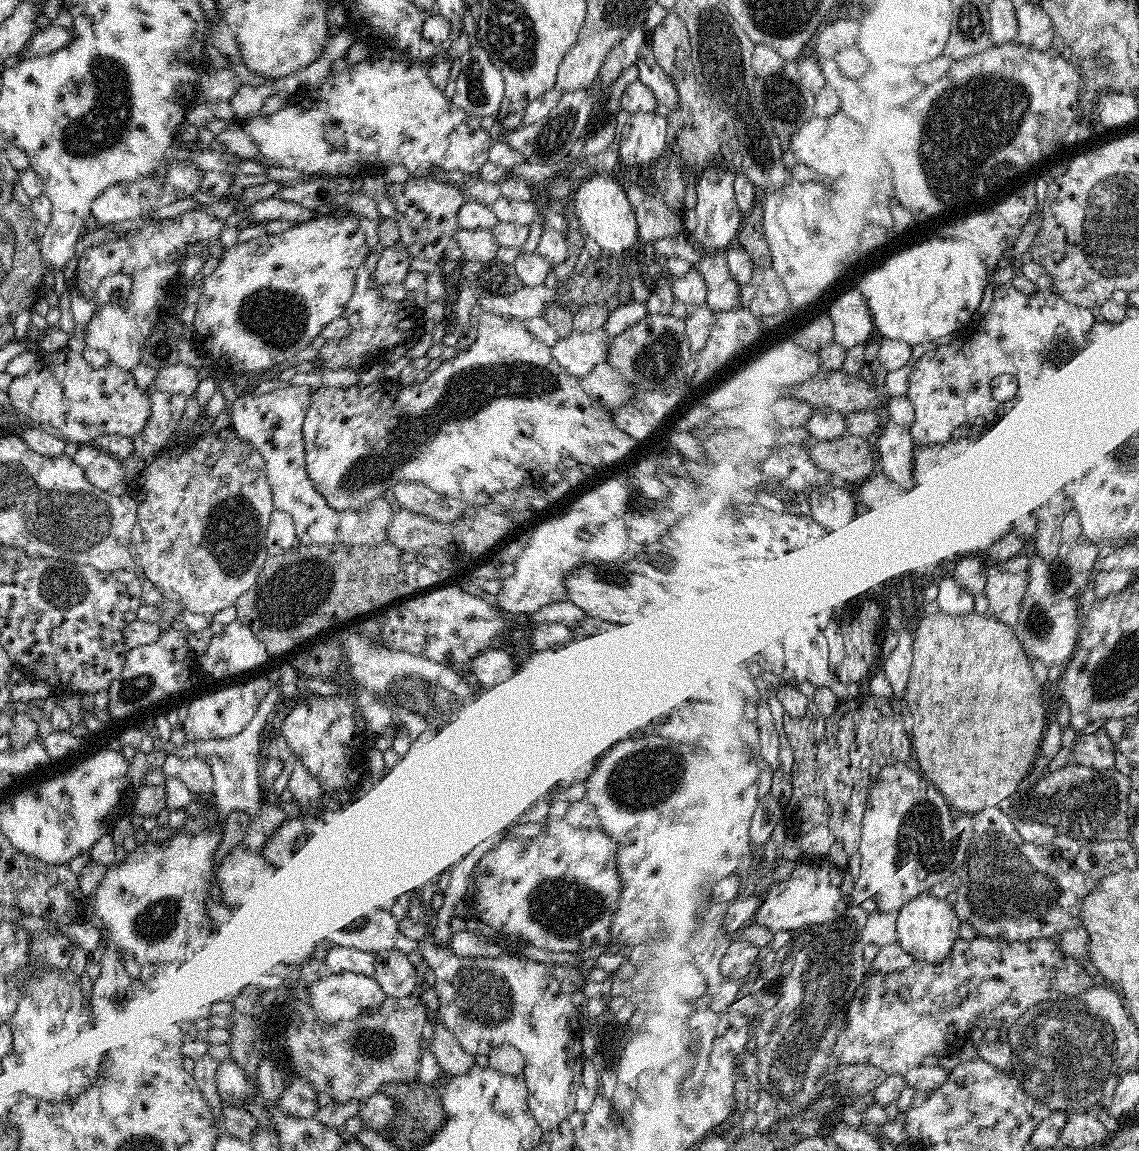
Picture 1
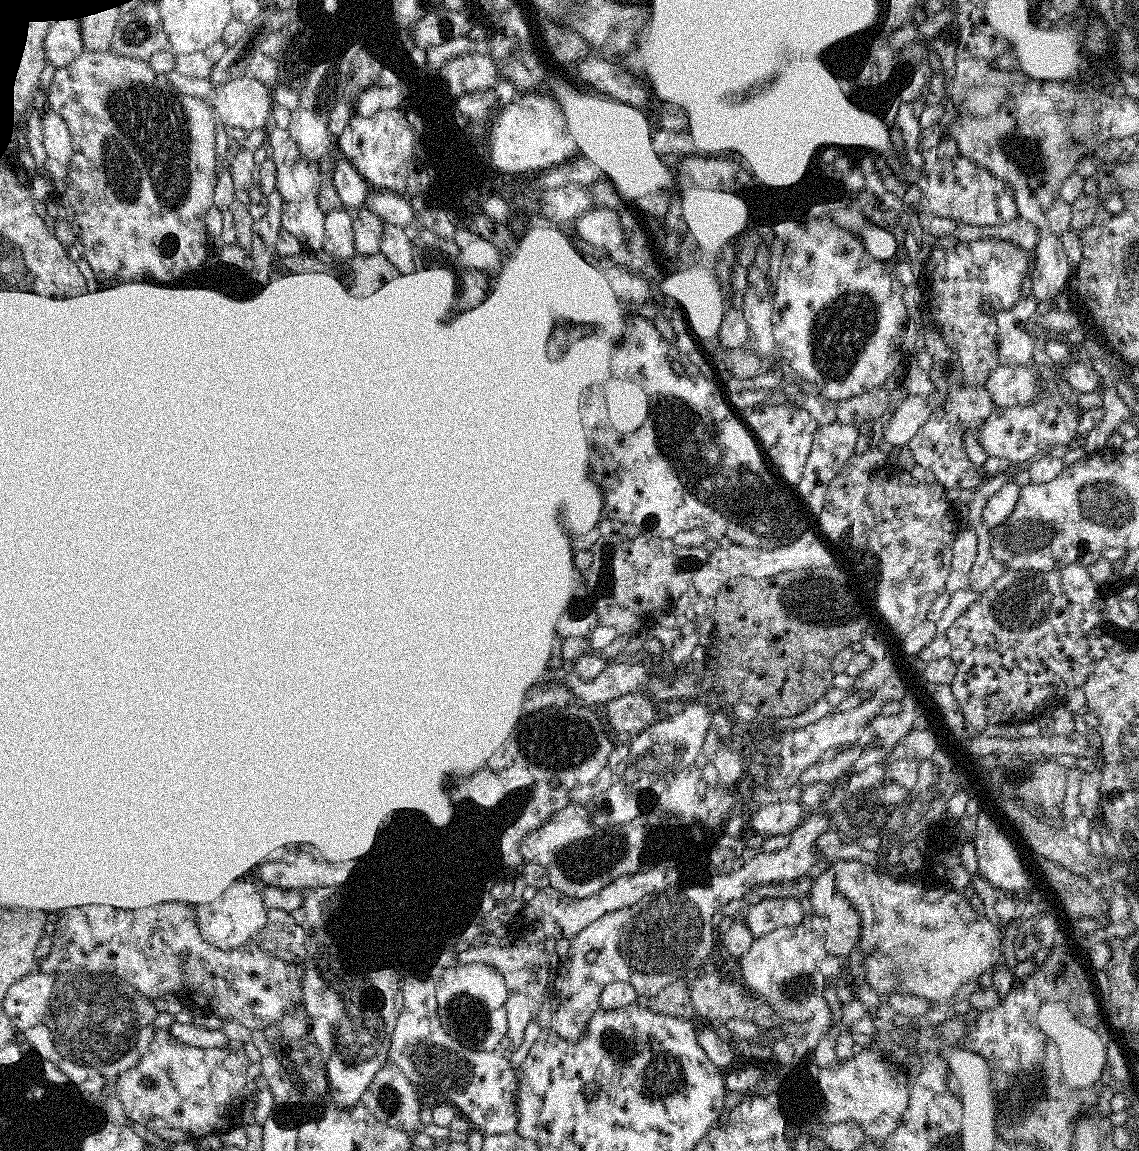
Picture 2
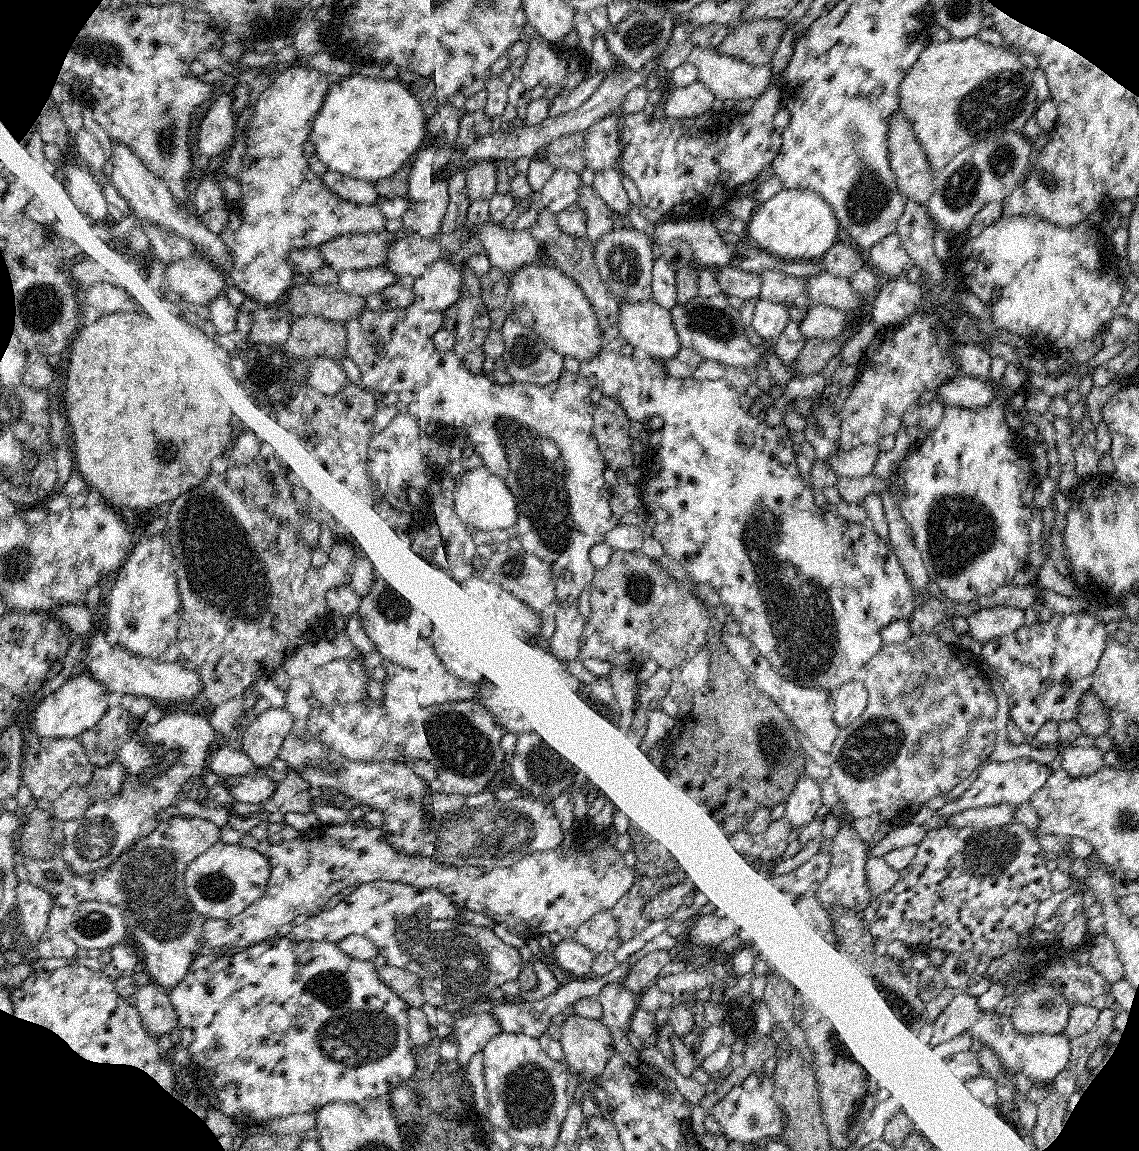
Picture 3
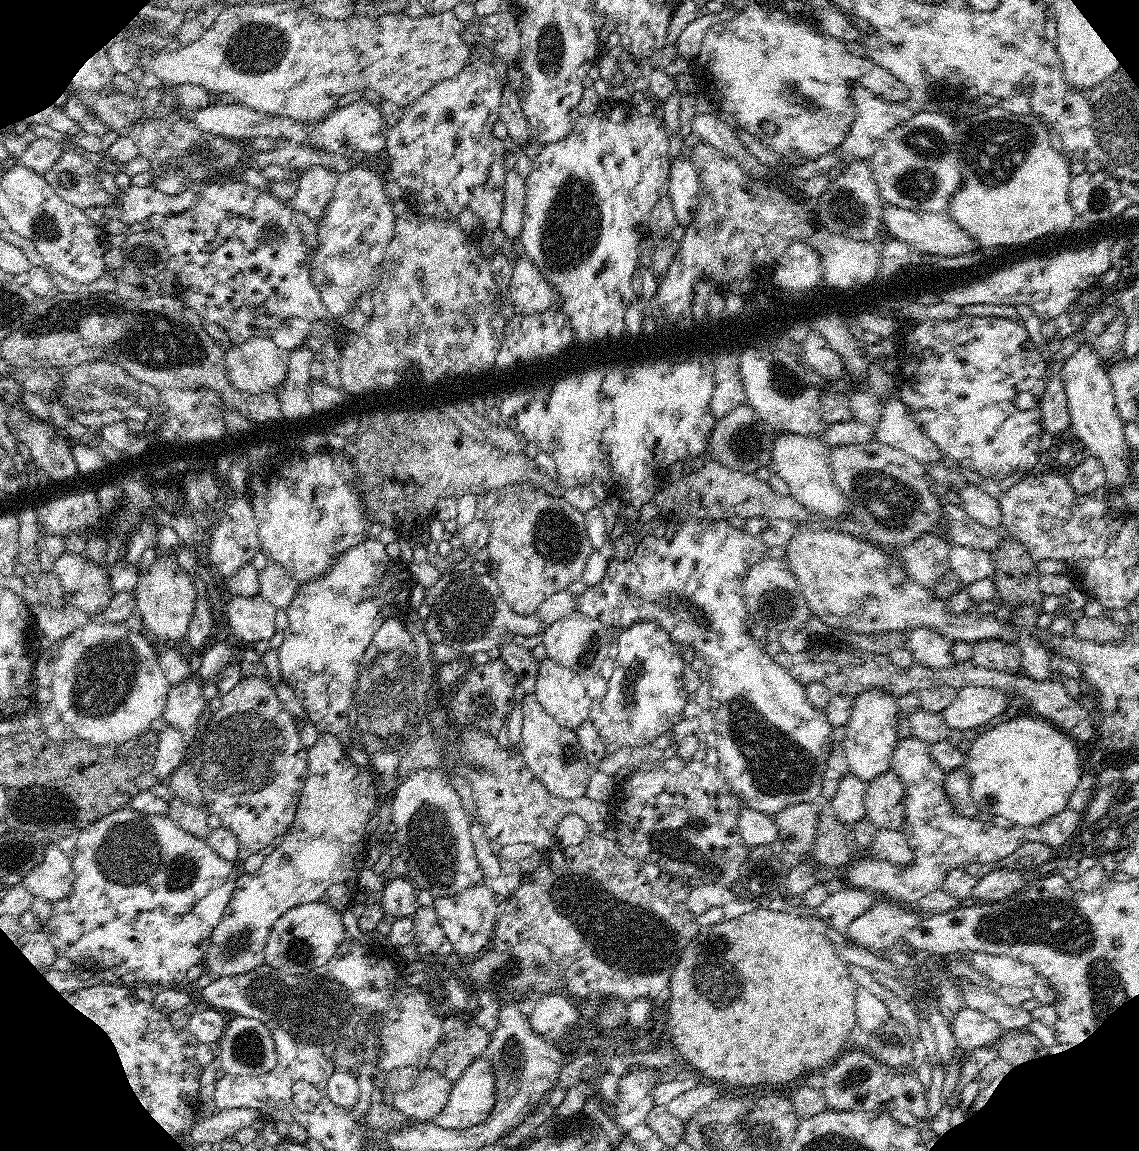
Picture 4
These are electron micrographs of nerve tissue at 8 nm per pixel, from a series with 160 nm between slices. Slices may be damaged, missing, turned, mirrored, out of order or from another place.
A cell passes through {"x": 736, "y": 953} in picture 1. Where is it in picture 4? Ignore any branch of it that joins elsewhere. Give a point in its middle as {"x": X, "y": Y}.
{"x": 399, "y": 898}

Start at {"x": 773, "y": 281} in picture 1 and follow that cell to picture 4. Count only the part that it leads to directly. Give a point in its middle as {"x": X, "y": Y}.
{"x": 971, "y": 565}

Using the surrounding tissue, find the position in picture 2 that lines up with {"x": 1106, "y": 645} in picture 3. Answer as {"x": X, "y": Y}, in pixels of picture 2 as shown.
{"x": 1002, "y": 378}

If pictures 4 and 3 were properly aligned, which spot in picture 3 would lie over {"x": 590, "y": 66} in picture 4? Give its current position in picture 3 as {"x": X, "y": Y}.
{"x": 1069, "y": 498}

